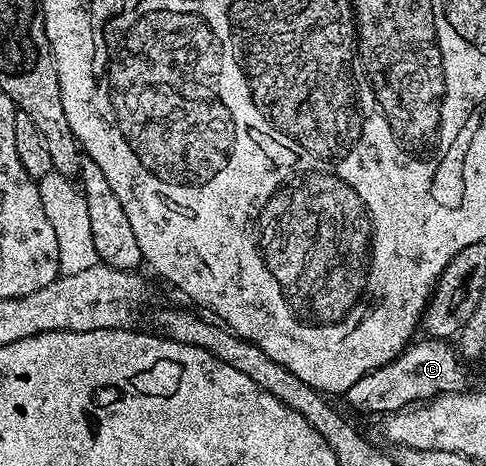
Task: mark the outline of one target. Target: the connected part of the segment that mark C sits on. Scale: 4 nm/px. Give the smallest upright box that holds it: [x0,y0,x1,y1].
[341,340,467,416]

